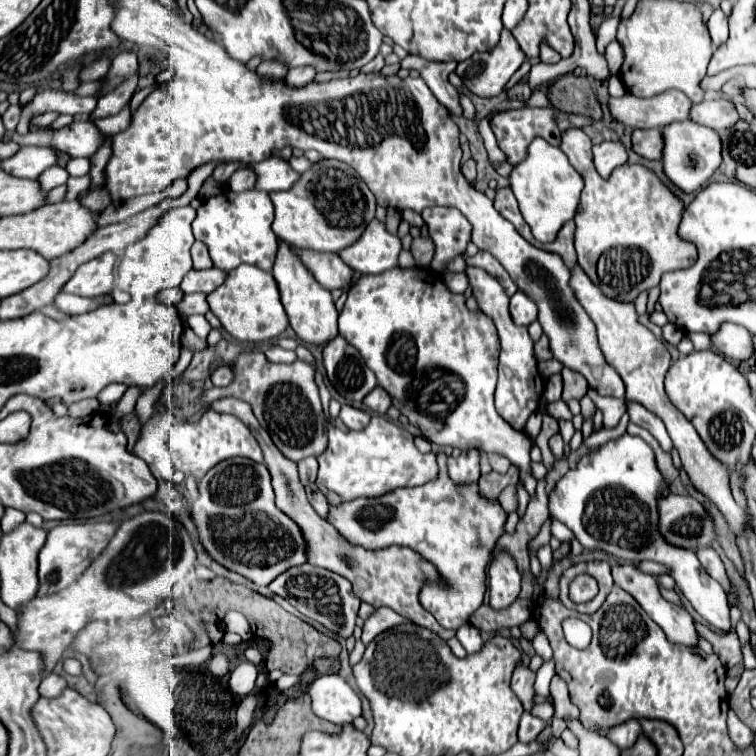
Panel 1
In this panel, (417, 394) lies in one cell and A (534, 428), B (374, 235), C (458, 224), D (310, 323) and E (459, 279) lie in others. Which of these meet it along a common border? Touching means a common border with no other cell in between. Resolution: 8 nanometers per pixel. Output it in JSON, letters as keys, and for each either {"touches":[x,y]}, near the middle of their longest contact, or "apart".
{"A":{"touches":[527,434]},"B":{"touches":[380,272]},"C":{"touches":[435,270]},"D":{"touches":[337,323]},"E":{"touches":[448,288]}}

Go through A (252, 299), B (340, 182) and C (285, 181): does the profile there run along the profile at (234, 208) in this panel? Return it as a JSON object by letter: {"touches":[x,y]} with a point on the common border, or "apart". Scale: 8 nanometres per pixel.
{"A":{"touches":[252,265]},"B":{"touches":[274,217]},"C":{"touches":[261,190]}}

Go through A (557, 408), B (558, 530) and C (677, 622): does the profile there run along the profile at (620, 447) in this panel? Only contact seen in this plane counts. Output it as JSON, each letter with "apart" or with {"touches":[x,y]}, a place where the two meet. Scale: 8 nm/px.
{"A":"apart","B":{"touches":[565,526]},"C":{"touches":[628,561]}}

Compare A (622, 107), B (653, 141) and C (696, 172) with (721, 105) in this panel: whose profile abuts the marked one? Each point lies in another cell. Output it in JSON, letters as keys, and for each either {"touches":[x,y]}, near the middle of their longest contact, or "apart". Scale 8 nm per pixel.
{"A":{"touches":[688,111]},"B":"apart","C":{"touches":[703,125]}}

